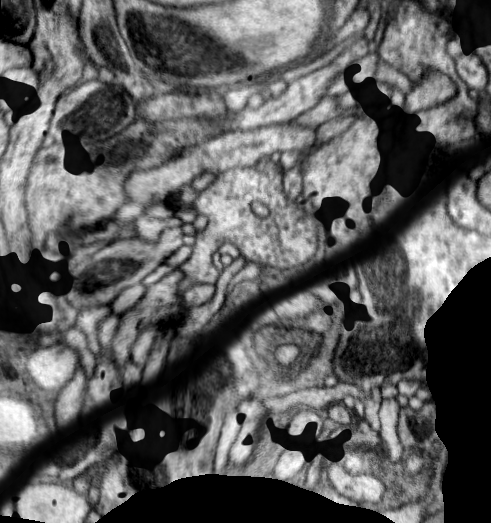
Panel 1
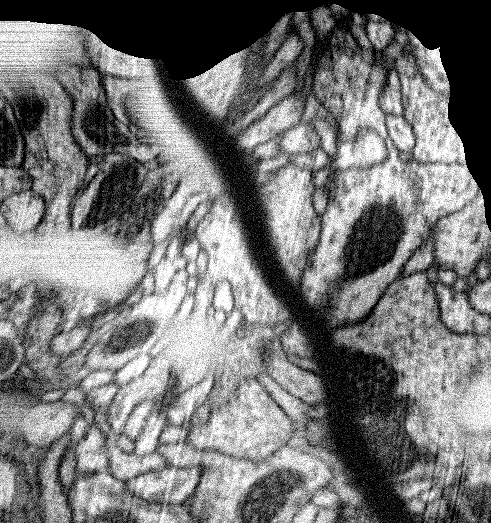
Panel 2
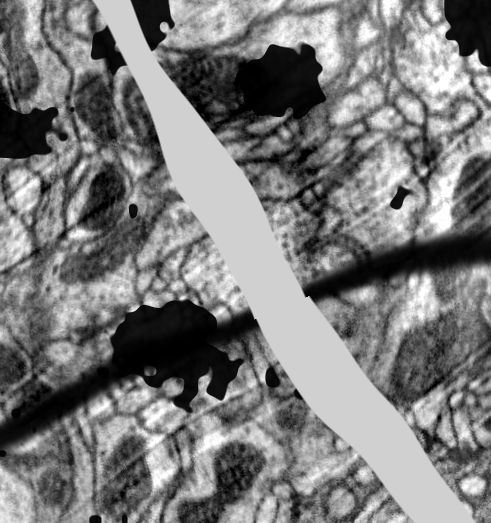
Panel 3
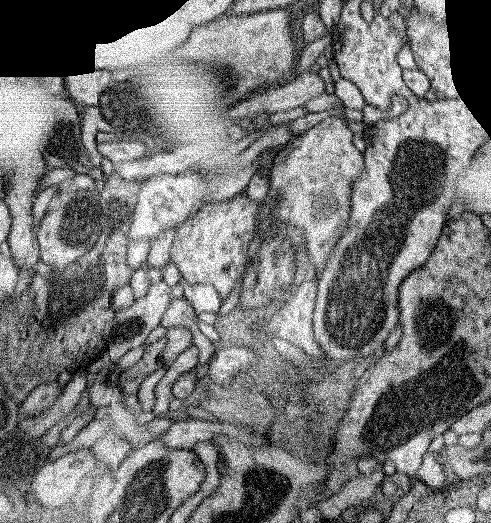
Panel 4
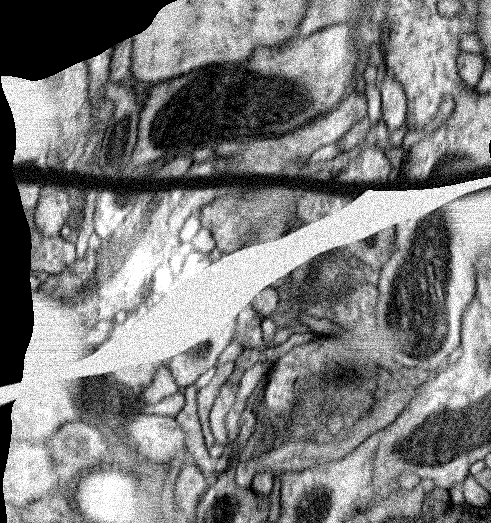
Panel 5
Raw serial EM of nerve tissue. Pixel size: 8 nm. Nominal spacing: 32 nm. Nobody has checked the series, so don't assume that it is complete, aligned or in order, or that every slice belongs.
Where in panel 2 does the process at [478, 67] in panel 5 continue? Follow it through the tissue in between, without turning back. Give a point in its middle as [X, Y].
[402, 135]

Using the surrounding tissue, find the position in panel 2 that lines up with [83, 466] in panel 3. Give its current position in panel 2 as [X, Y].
[59, 522]

